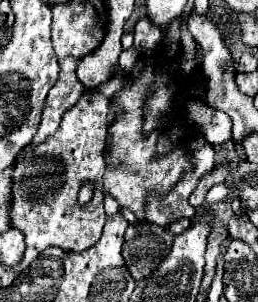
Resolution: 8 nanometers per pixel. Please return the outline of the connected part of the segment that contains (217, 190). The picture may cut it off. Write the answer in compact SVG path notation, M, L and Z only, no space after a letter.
M223 183L223 184L218 184L213 186L208 193L206 194L206 202L208 204L213 204L216 202L219 202L219 196L223 196L223 194L235 194L232 192L232 190L228 189L229 188L228 183Z

